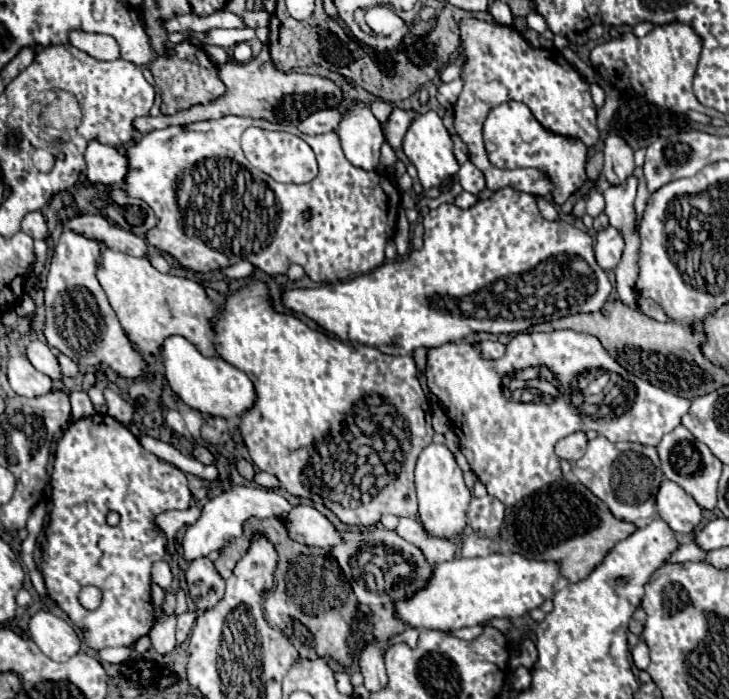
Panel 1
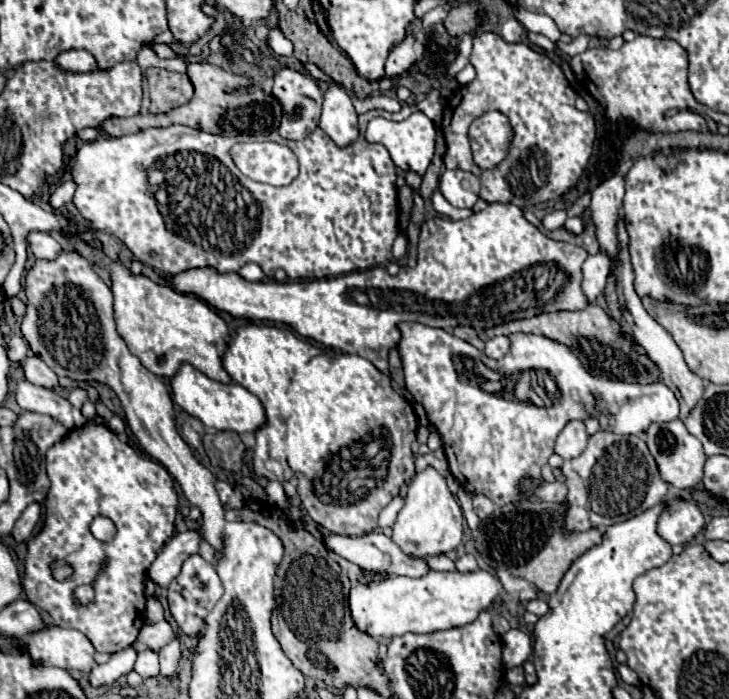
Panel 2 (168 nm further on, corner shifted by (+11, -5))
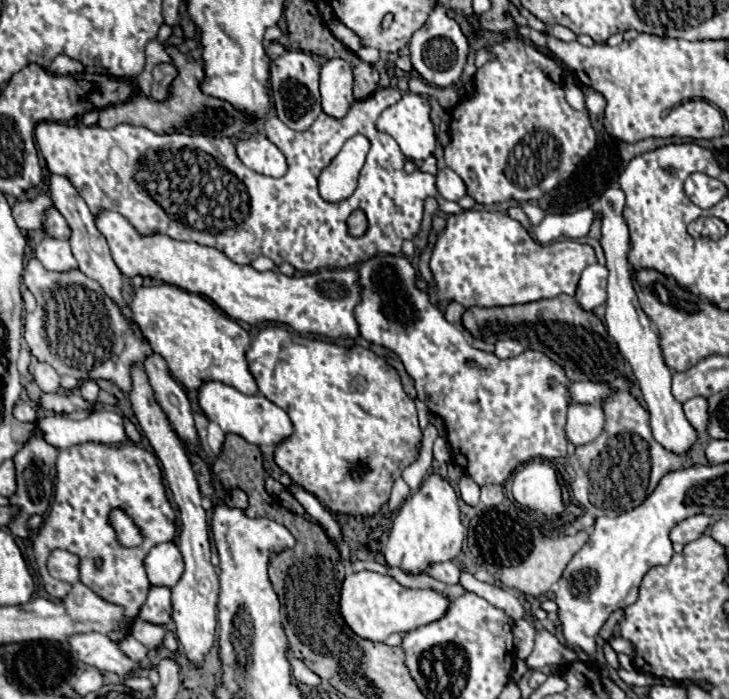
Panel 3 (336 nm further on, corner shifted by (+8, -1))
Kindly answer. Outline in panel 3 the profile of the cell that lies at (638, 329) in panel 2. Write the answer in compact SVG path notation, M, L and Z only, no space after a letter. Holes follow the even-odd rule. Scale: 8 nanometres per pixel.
M691 398L683 404L683 412L689 424L697 430L697 434L705 434L709 428L709 410L705 398Z

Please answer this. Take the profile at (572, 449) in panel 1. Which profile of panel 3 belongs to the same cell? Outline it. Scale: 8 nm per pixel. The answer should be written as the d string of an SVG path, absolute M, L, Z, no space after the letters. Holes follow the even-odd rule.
M573 404L567 412L567 438L575 446L589 444L599 436L605 424L605 414L601 406L593 404Z

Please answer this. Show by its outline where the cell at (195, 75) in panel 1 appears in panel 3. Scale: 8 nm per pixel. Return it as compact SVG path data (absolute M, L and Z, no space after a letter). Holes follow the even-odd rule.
M159 64L159 66L155 66L151 98L165 100L169 88L171 88L171 80L173 78L175 78L175 66L173 64Z

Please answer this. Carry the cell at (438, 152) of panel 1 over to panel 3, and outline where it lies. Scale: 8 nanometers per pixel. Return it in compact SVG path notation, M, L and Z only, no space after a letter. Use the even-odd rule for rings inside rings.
M405 92L399 102L395 102L393 106L383 110L383 114L377 120L377 128L381 132L387 132L389 136L393 136L395 142L399 144L401 152L407 158L411 158L413 162L419 162L419 160L425 160L427 156L431 156L435 146L437 146L437 142L435 142L435 128L433 128L429 112L431 112L431 108L429 108L425 98L421 98L419 94Z

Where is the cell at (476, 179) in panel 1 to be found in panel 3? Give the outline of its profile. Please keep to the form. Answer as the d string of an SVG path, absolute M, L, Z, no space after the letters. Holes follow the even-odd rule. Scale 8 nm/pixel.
M441 168L435 176L435 186L439 190L439 194L445 198L445 200L453 200L457 202L459 198L465 196L465 184L463 180L451 170L451 168Z

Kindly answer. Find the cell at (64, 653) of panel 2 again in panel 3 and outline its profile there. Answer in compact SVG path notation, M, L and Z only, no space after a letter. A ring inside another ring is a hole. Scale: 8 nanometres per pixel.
M97 632L75 634L69 638L69 644L81 662L95 666L101 672L113 672L117 676L125 676L131 672L139 672L143 668L139 662L131 660L119 648L119 644L105 634Z

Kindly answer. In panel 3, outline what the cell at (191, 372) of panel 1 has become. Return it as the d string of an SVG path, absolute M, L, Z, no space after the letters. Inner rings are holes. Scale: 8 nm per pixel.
M205 382L199 390L199 404L201 404L205 416L211 422L219 424L223 432L237 434L255 446L277 446L293 434L293 424L291 424L287 412L281 410L271 400L267 400L263 394L247 396L221 382Z

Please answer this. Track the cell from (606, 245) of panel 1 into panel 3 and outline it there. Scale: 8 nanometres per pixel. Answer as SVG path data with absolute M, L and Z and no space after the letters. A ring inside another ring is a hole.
M591 264L583 270L577 292L575 292L575 300L587 312L605 304L607 300L607 268L605 266Z

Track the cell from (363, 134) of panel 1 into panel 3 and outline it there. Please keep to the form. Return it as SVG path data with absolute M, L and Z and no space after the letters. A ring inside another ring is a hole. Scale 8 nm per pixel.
M331 58L321 68L321 98L323 112L335 118L343 118L353 98L353 74L351 66L341 58Z

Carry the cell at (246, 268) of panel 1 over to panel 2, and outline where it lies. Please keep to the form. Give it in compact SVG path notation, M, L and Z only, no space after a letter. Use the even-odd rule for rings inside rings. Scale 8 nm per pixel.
M246 264L246 266L242 266L242 268L238 270L238 274L240 274L244 280L248 280L248 282L260 282L260 280L264 278L264 272L262 272L260 266L256 266L256 264Z

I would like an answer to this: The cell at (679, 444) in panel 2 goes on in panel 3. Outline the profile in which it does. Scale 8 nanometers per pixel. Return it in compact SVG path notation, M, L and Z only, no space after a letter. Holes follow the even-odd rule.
M611 186L605 190L605 194L599 200L601 212L603 212L603 236L601 246L607 256L607 268L609 268L609 288L607 288L607 328L611 338L617 342L621 354L631 364L633 374L637 378L637 384L645 396L647 410L651 414L651 430L659 444L663 444L667 450L673 450L675 454L687 454L691 446L697 440L695 428L687 422L681 404L671 394L671 370L663 364L663 354L659 352L659 338L655 328L651 326L651 320L647 320L645 312L639 308L639 300L635 296L635 290L631 286L631 266L627 264L627 252L629 252L629 230L623 220L623 206L625 196L619 186Z

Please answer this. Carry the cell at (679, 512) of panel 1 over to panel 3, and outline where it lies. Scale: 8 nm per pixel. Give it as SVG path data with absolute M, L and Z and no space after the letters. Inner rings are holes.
M705 514L685 518L671 530L671 542L679 542L679 544L693 542L707 530L707 526L709 526L709 518Z

